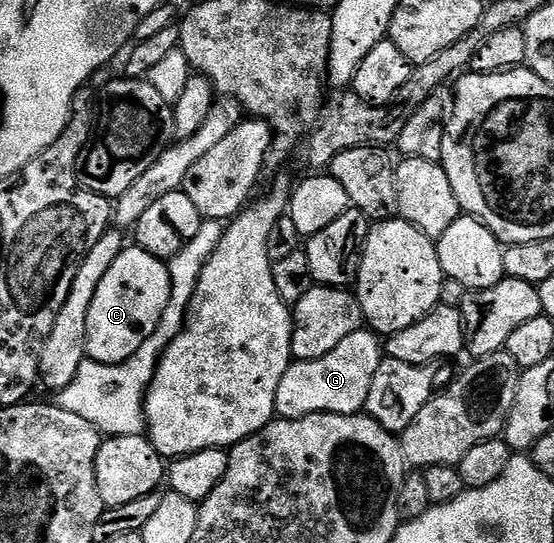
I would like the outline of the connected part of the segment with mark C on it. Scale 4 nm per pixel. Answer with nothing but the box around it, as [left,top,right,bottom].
[86,248,170,366]

